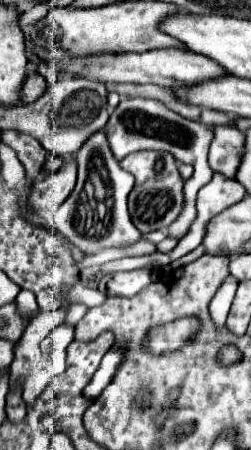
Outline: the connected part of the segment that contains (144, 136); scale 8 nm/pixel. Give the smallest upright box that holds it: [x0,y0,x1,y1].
[105,98,213,240]

